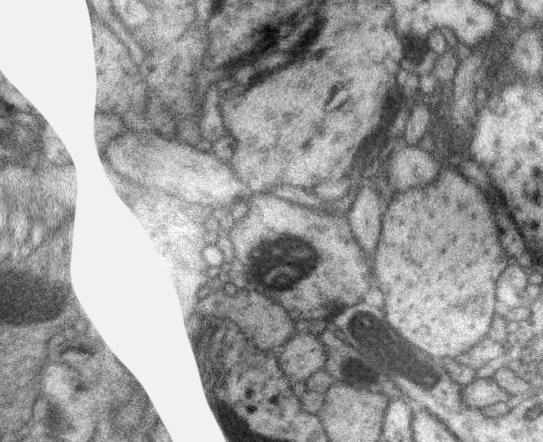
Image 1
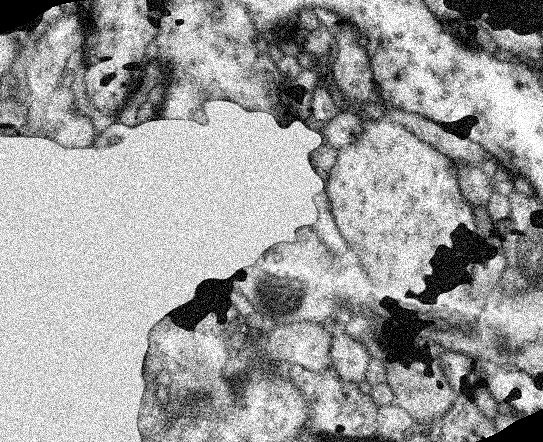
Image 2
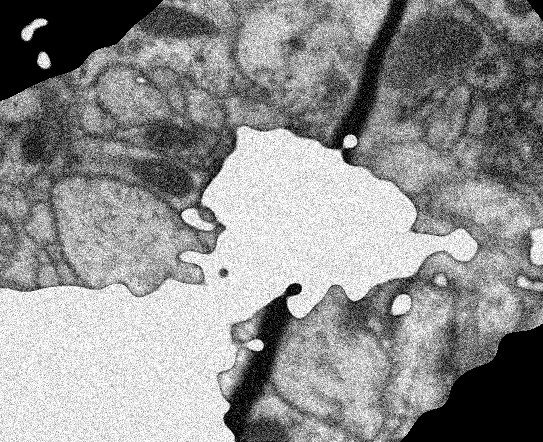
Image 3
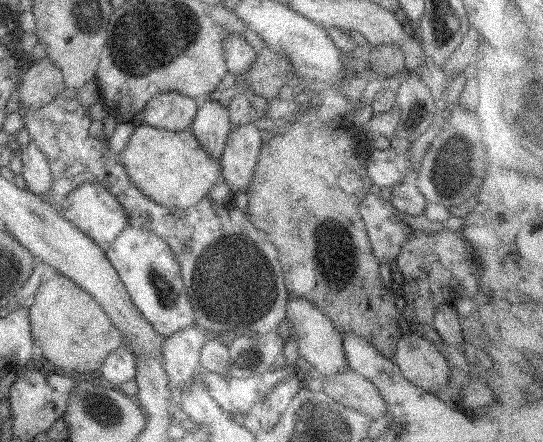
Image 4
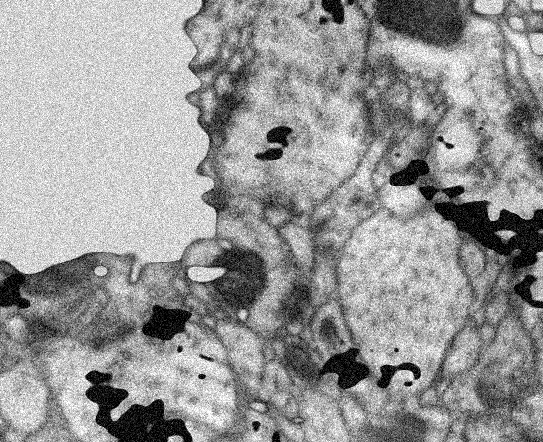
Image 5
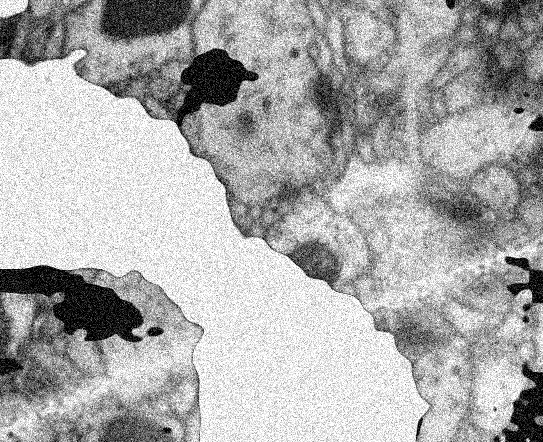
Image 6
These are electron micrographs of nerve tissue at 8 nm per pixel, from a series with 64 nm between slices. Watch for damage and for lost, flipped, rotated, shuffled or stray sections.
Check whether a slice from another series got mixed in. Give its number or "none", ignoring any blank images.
4

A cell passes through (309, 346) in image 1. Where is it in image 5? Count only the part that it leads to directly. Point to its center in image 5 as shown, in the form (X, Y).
(279, 385)

